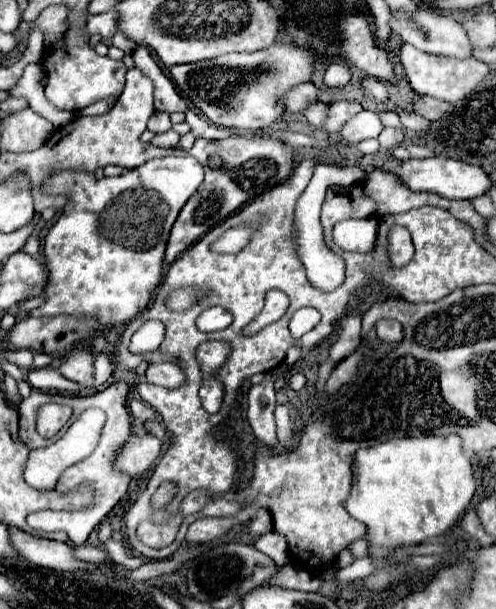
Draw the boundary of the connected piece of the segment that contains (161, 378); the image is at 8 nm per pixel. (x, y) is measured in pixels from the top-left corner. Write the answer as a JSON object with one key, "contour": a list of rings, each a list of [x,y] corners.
{"contour":[[[165,362],[147,368],[147,382],[153,382],[163,388],[177,388],[181,386],[181,382],[185,382],[185,374],[177,364]]]}

